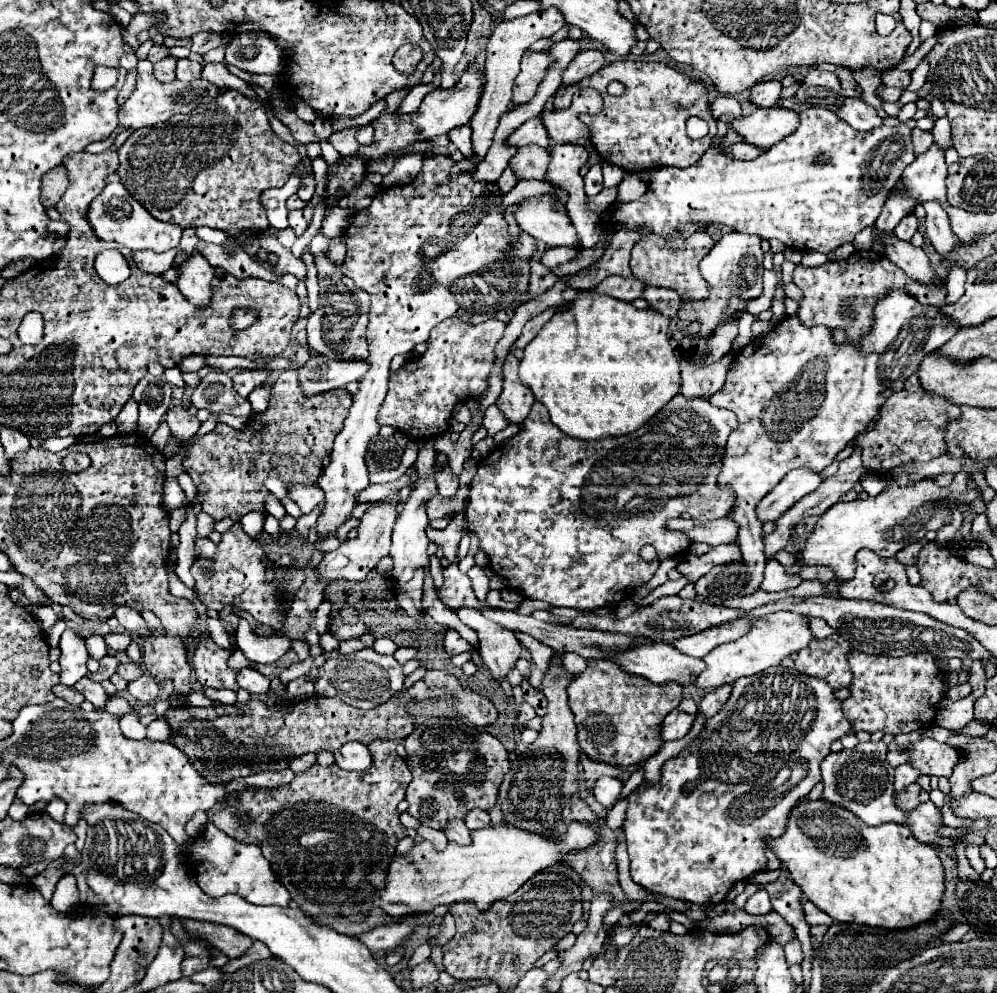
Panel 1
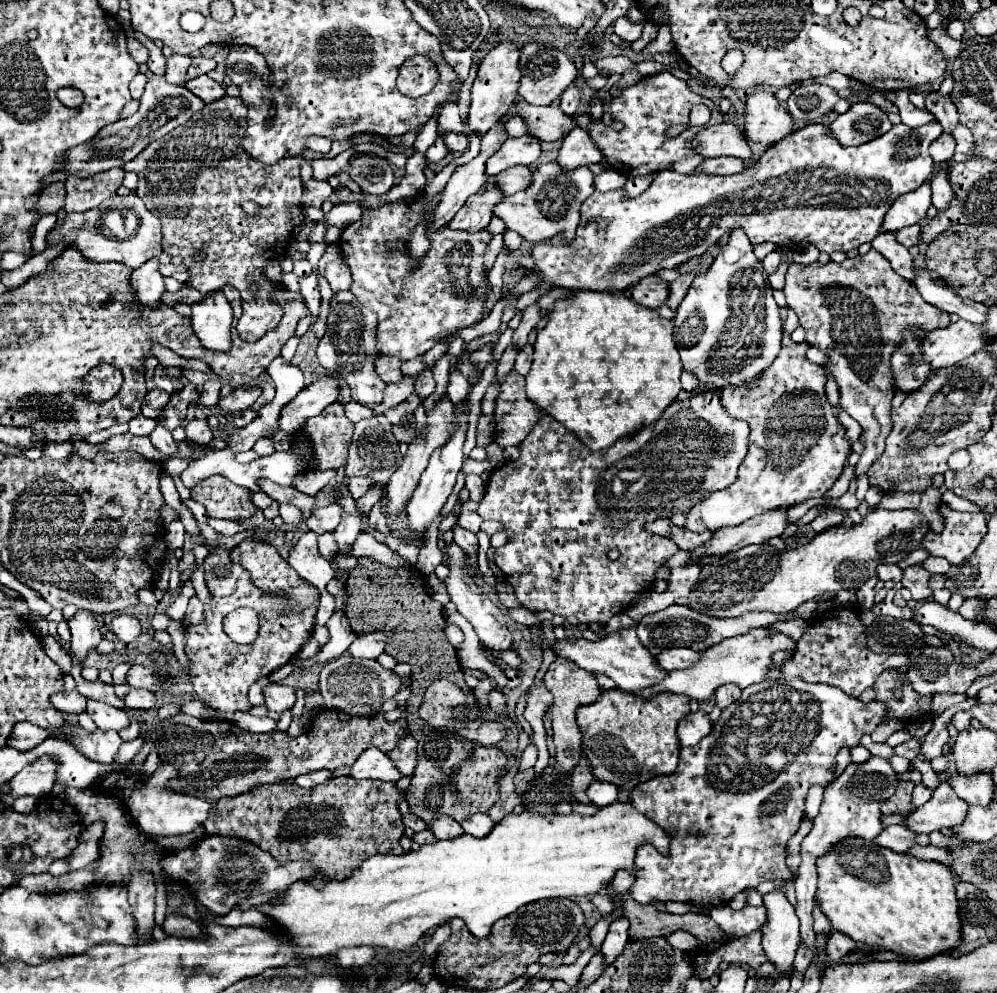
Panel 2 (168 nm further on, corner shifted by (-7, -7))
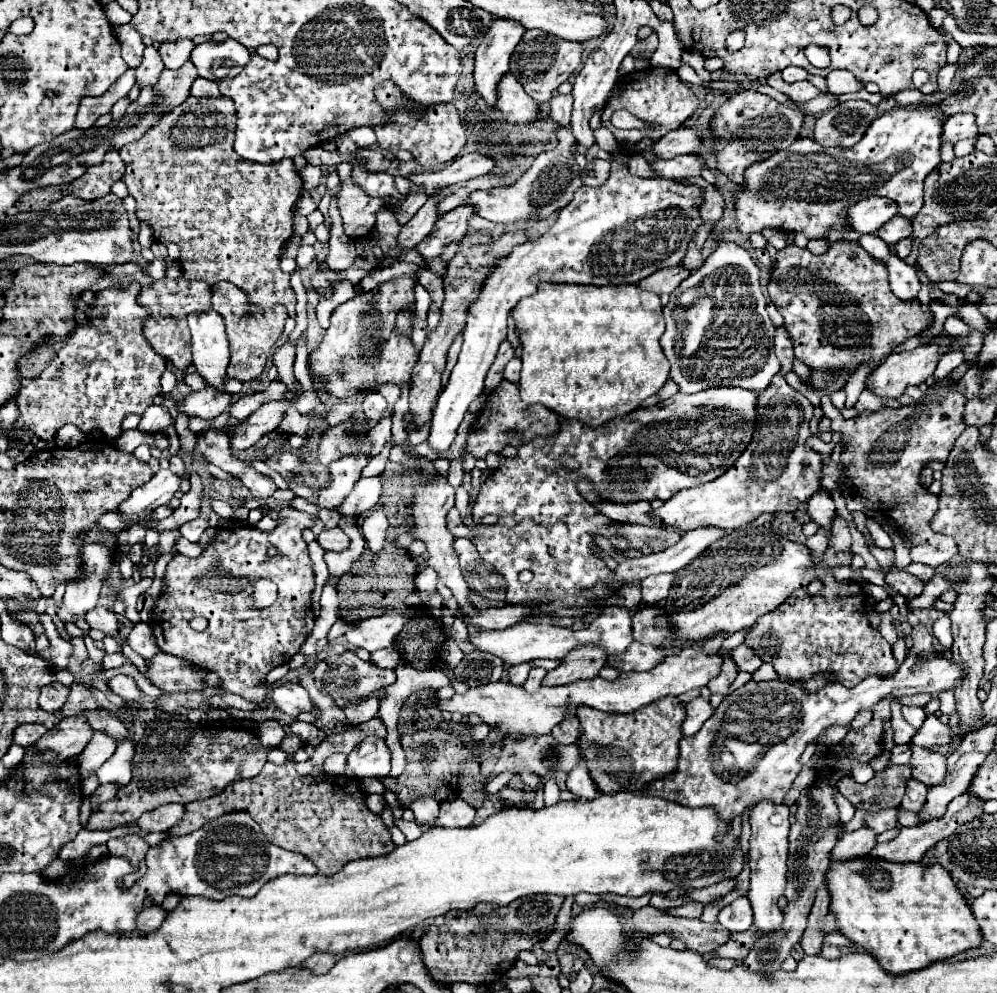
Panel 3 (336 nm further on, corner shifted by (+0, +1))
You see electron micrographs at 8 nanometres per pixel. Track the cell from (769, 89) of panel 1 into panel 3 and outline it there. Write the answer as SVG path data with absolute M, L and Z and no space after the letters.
M745 89L727 99L713 117L713 131L719 139L717 151L717 169L731 177L733 183L743 185L745 177L743 171L747 165L767 159L771 153L779 149L787 149L799 135L803 125L803 115L793 111L779 101L771 99L769 95Z

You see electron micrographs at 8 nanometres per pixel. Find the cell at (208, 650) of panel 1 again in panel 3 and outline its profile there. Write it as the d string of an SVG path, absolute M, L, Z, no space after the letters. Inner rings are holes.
M287 507L279 513L279 523L271 533L231 521L219 529L217 539L197 559L177 553L167 565L169 583L151 613L151 627L159 649L215 671L221 681L221 685L217 685L219 691L263 703L267 687L261 687L259 683L273 667L287 663L299 653L307 635L313 631L315 615L311 609L311 591L315 579L301 531L313 527L315 521L315 515ZM271 545L279 549L279 555L267 555ZM193 561L219 561L219 567L199 575L193 573L193 565L203 563ZM259 577L267 577L279 587L277 601L265 609L255 609L251 597L251 583ZM215 589L235 589L235 593ZM195 615L203 615L209 621L209 627L203 633L193 631L189 625Z

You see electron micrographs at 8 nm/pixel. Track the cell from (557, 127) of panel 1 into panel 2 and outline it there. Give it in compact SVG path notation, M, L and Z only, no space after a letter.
M518 97L514 113L524 119L528 135L540 141L558 141L564 135L568 135L574 127L572 117L564 115L560 107L552 107L552 105L534 107L534 105L528 105L522 97Z

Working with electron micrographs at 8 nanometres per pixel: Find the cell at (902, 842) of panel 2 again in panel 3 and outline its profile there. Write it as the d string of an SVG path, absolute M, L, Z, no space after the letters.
M861 827L857 831L851 831L851 833L845 833L833 853L831 853L831 859L833 861L845 861L849 857L863 857L867 855L873 847L877 845L877 835L873 833L873 829L869 827Z

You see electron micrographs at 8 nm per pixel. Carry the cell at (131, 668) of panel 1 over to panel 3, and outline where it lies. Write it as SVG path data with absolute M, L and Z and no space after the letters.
M157 653L145 671L147 679L163 693L181 693L203 689L203 673L195 673L183 659Z

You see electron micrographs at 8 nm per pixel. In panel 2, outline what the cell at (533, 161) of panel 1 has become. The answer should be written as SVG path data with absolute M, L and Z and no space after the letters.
M514 167L514 169L506 169L504 173L498 173L494 177L496 187L504 193L504 195L514 195L516 191L522 191L530 185L532 181L532 171L530 167Z

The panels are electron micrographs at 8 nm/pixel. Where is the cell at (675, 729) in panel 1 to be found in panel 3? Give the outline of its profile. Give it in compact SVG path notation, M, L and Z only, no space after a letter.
M697 697L697 699L689 701L685 705L685 709L687 709L687 717L681 725L683 735L695 735L703 727L703 723L713 715L713 707L703 697Z

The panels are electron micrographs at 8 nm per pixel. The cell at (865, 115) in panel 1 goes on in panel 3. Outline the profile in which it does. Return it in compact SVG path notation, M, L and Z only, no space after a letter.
M845 101L833 109L827 109L815 123L815 141L823 147L851 147L855 145L869 125L879 117L879 109L869 101Z

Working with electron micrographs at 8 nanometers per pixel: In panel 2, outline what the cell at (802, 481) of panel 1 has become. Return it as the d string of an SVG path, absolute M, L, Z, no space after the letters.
M786 511L762 513L760 517L752 517L736 527L724 527L714 531L710 541L690 551L692 553L690 563L700 563L704 555L726 555L750 543L766 543L772 537L780 537L784 529L786 529Z

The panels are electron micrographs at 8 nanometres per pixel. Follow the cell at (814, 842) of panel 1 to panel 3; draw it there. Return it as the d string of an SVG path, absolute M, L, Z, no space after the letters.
M871 855L855 857L847 861L831 861L825 873L825 887L831 897L829 911L837 921L839 933L849 937L855 945L871 951L881 967L889 973L907 973L911 969L923 969L935 961L943 961L971 947L981 945L981 929L967 905L967 899L957 891L957 885L941 869L941 865L921 865L915 863L893 863L879 861Z

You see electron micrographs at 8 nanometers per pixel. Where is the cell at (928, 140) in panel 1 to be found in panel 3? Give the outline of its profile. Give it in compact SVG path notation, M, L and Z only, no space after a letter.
M971 113L953 115L943 125L943 133L941 133L943 143L955 143L959 139L973 139L973 137L977 137L977 125Z

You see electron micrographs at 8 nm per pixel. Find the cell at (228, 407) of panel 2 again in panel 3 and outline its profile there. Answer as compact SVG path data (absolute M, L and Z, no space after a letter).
M207 385L203 391L195 391L187 395L179 403L179 409L189 417L211 419L211 417L225 413L231 401L233 401L231 393L217 393L217 389L211 389L211 385Z

